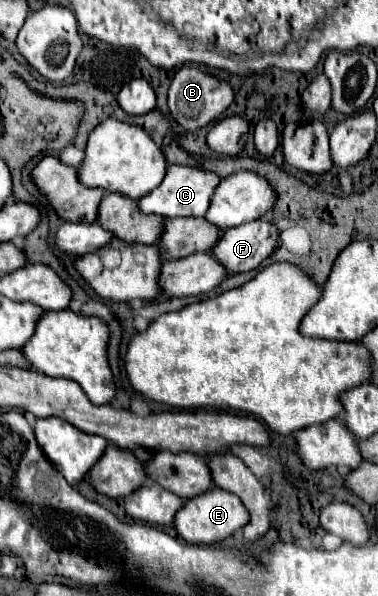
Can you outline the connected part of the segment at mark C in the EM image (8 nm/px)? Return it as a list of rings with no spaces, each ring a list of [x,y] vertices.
[[[168,166],[164,180],[150,194],[138,200],[138,208],[142,214],[156,214],[162,218],[202,218],[206,214],[206,204],[210,204],[210,196],[218,184],[220,178],[214,172],[204,172],[200,168],[188,166]]]

